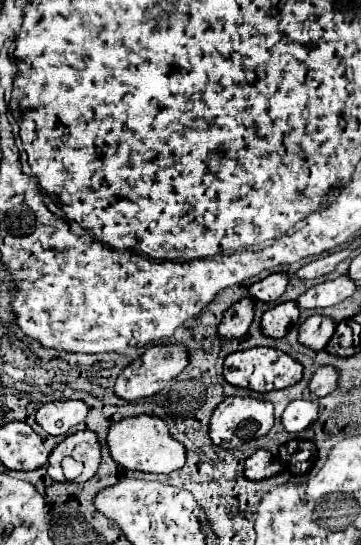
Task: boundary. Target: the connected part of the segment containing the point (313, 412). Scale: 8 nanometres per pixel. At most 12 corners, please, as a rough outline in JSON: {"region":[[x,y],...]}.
{"region":[[296,399],[282,413],[286,431],[316,423],[318,401]]}

